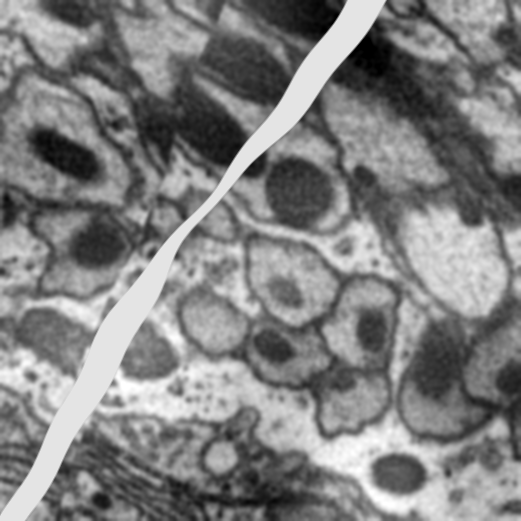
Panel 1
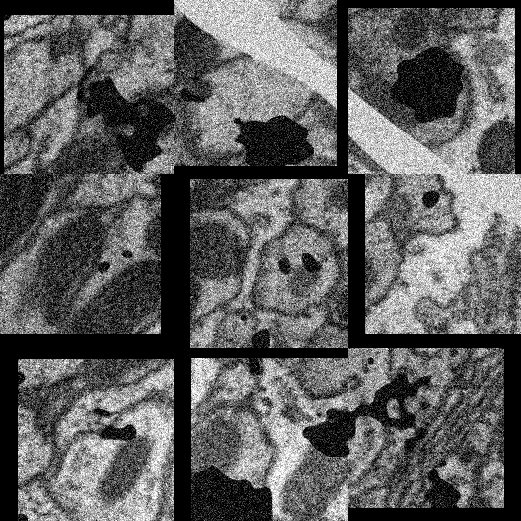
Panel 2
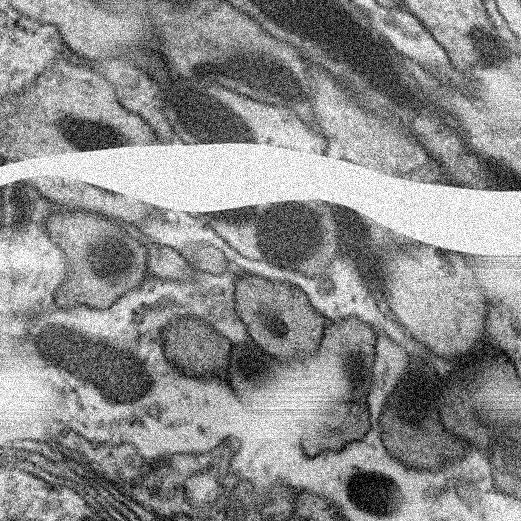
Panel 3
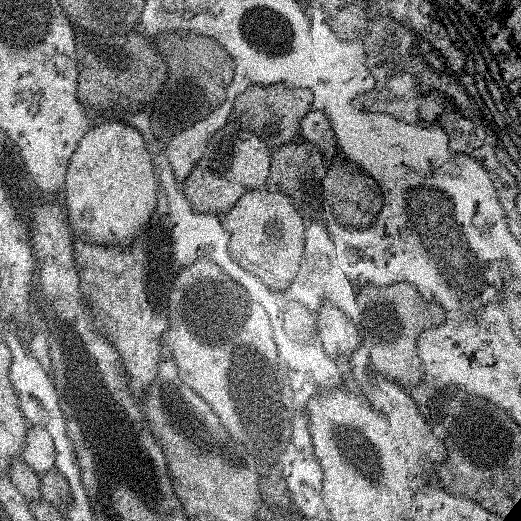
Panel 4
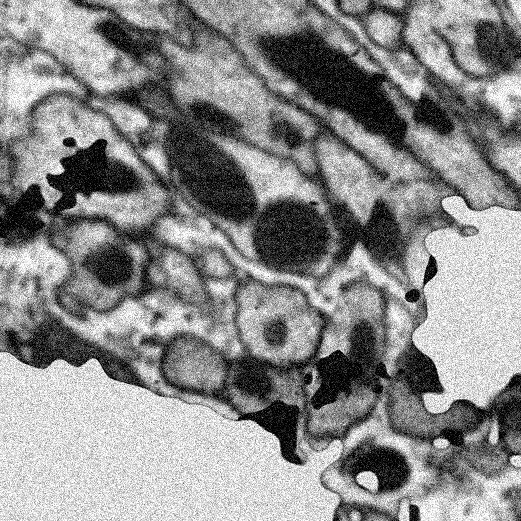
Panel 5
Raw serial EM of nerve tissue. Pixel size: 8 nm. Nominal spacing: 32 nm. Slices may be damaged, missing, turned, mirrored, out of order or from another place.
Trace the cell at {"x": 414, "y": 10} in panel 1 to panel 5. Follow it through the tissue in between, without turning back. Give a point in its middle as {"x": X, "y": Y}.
{"x": 386, "y": 29}

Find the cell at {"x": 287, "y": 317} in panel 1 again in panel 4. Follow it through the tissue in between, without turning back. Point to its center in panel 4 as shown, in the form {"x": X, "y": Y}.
{"x": 266, "y": 233}

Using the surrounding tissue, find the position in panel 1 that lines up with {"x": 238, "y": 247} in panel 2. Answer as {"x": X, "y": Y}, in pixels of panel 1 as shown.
{"x": 307, "y": 221}

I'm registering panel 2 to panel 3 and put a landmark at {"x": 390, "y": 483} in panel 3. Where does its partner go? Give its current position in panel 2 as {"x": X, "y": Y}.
{"x": 489, "y": 134}

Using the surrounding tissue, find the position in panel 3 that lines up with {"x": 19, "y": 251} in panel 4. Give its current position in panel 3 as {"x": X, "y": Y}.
{"x": 494, "y": 150}

